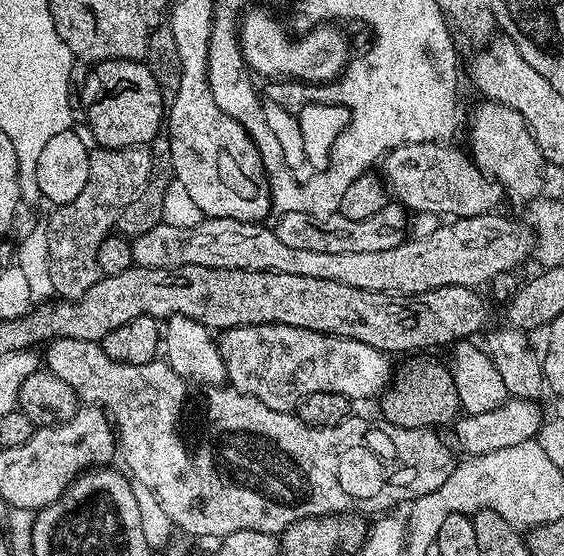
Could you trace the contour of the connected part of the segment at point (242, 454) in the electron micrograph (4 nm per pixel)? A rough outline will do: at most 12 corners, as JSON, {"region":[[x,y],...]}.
{"region":[[57,337],[47,372],[192,537],[439,489],[433,428],[334,427],[216,387],[195,450],[167,360]]}

